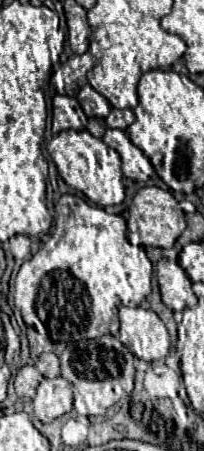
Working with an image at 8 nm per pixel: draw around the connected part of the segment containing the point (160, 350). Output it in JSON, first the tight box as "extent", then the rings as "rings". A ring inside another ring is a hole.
{"extent":[120,307,170,361],"rings":[[[120,307],[120,341],[142,361],[164,359],[170,351],[164,323],[144,307]]]}

